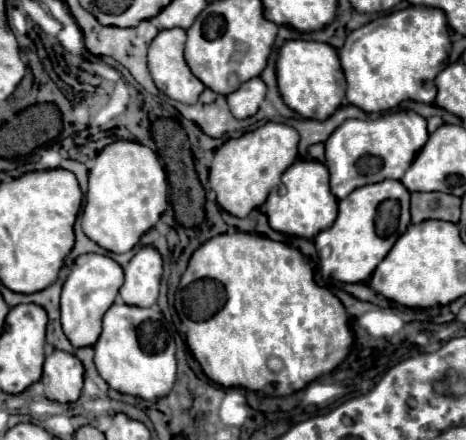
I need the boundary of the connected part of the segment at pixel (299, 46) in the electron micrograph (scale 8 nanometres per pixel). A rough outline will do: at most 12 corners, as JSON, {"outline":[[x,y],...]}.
{"outline":[[286,41],[276,77],[306,119],[342,105],[346,79],[328,43]]}

